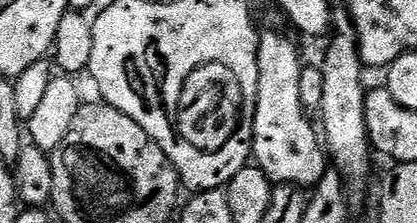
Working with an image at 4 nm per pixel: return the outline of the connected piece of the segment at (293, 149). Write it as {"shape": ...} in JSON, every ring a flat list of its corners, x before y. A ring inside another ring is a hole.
{"shape":[[270,31,267,33,267,35,265,32,265,34,263,34,261,38,259,38,258,40,258,100,256,101,256,117,254,118,254,149,252,152,252,159,253,159,253,162,257,164,257,166,261,167,263,173,265,173,265,175,268,178,270,178,271,183,275,185,293,185,295,187,300,187,303,189,310,189,310,188,313,188,315,183,319,183,319,181,322,180,322,178,324,177,324,173,328,169,328,155,327,155,327,152,324,150,324,143,323,143,323,140,320,138,319,132,316,130,316,127,315,127,316,132,314,132,314,127,312,124,310,124,311,116,308,114,305,105,303,105,302,102,300,101,300,75,302,73,303,66,304,66,304,60,302,60,300,56,298,56,298,47,296,44,293,43,292,40,289,39,288,36,277,35,276,32]]}

